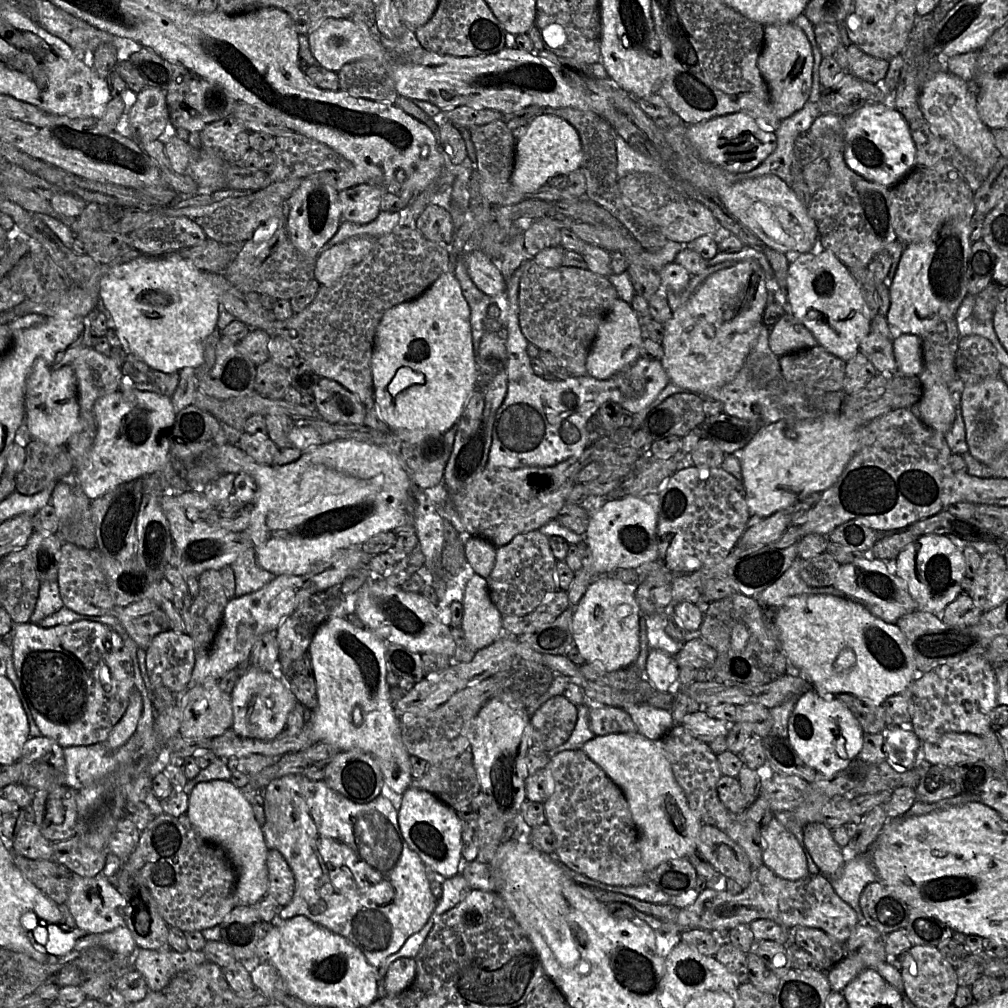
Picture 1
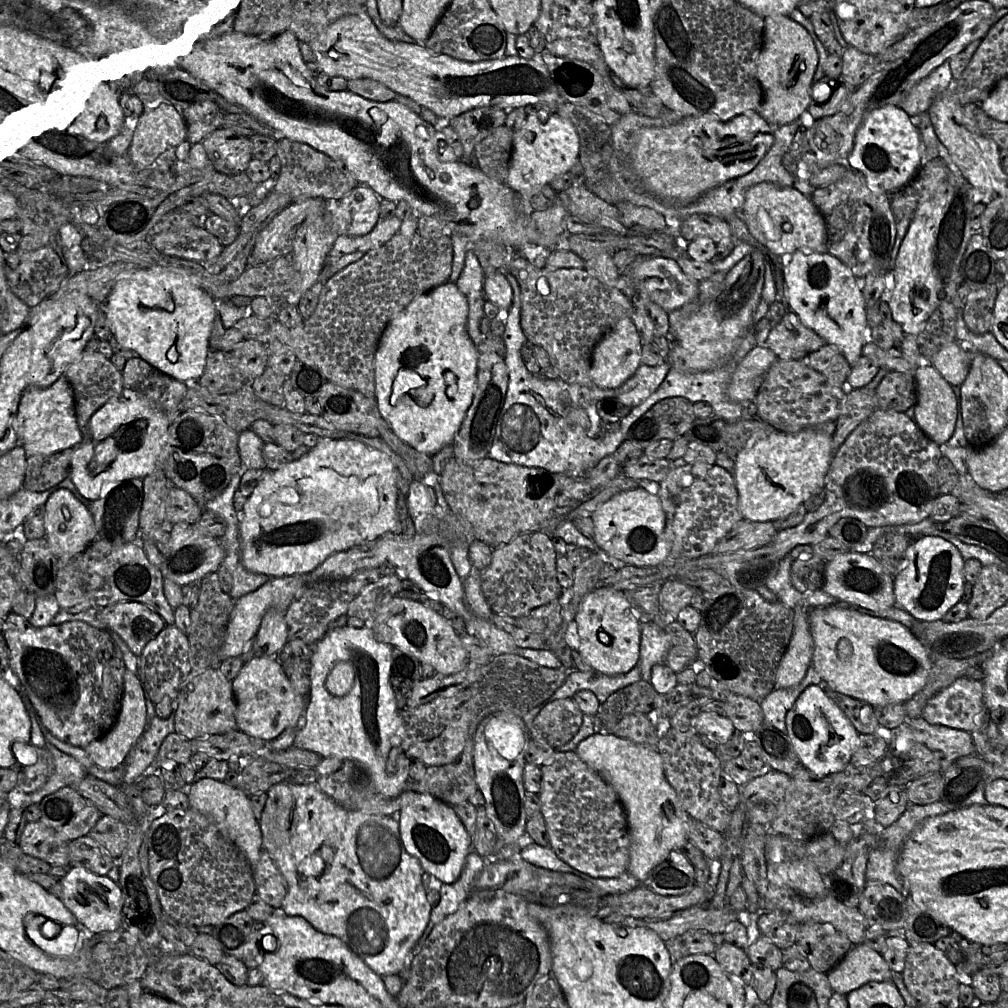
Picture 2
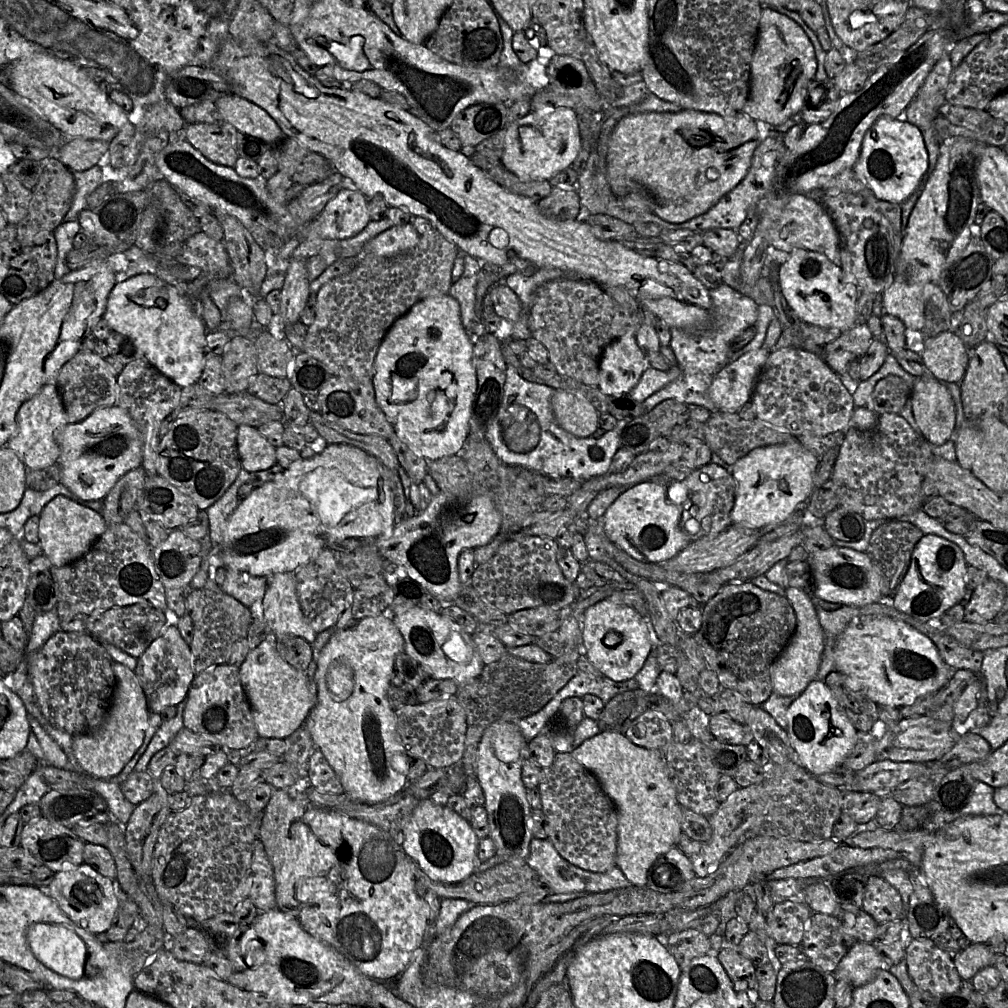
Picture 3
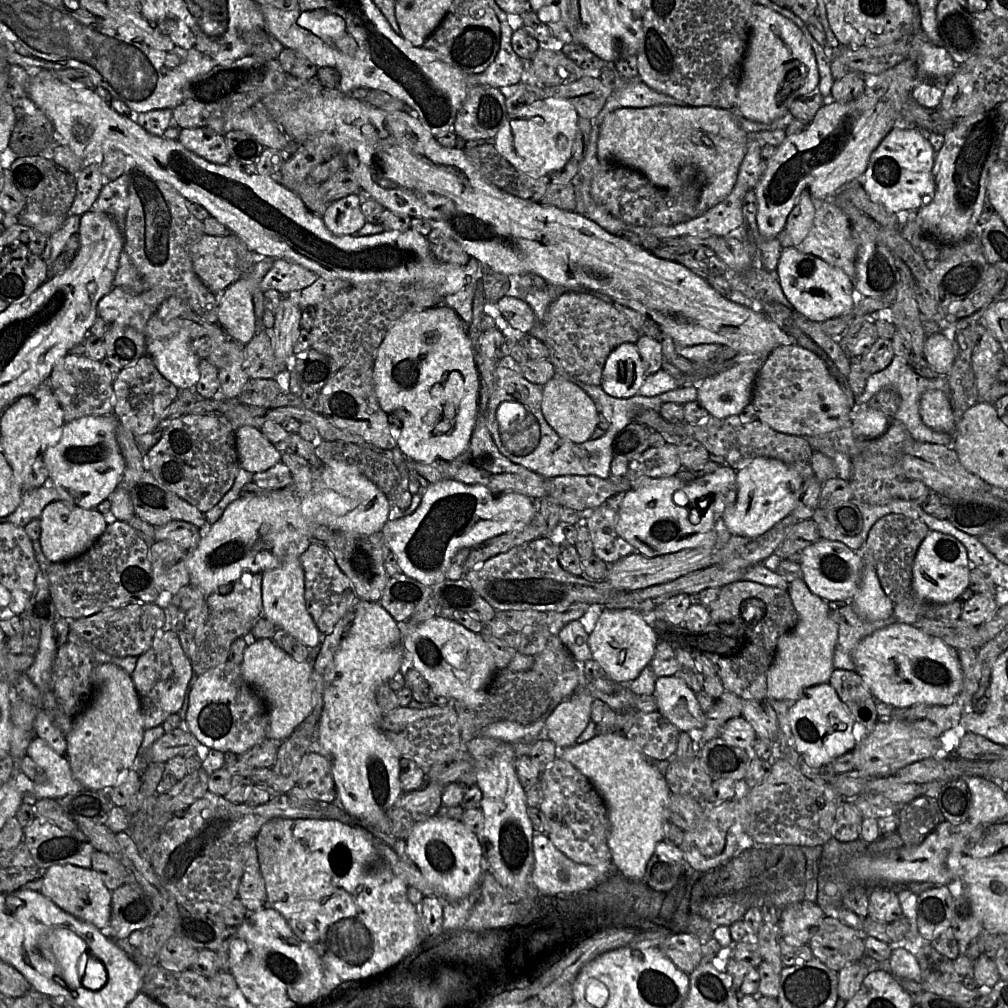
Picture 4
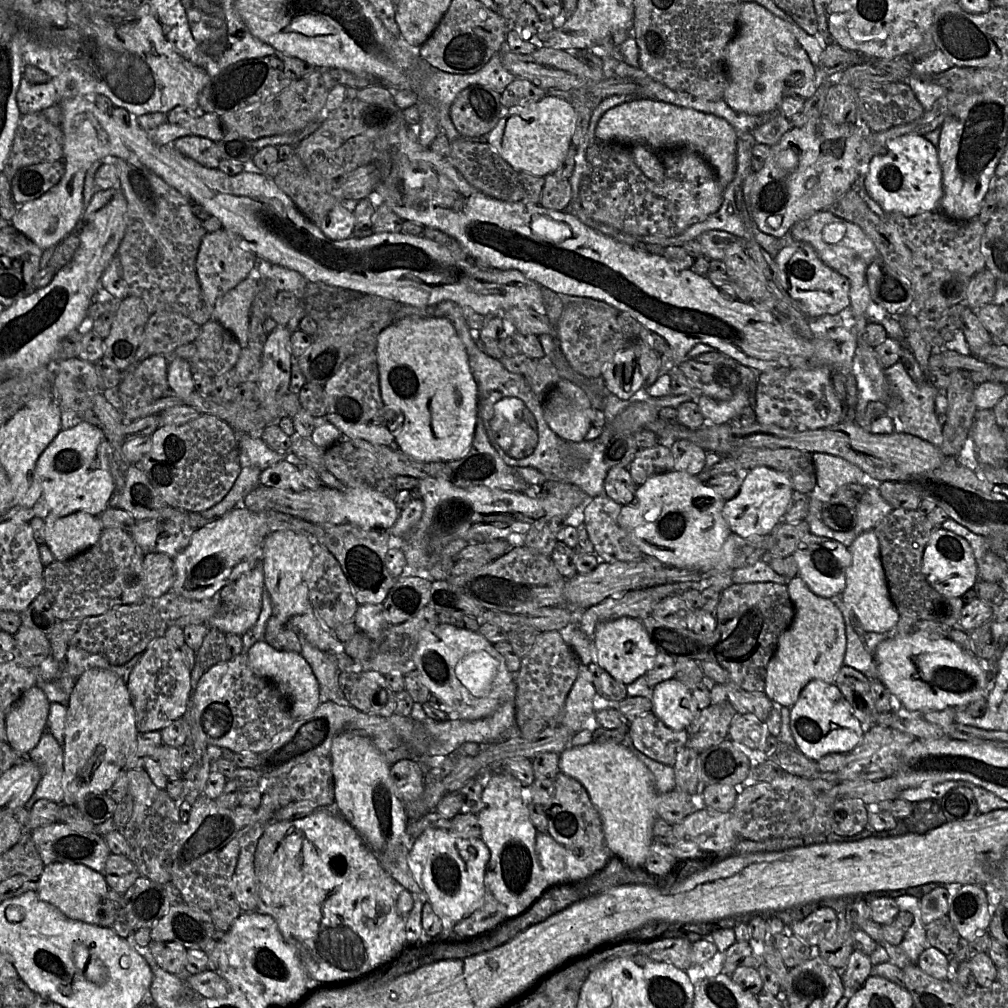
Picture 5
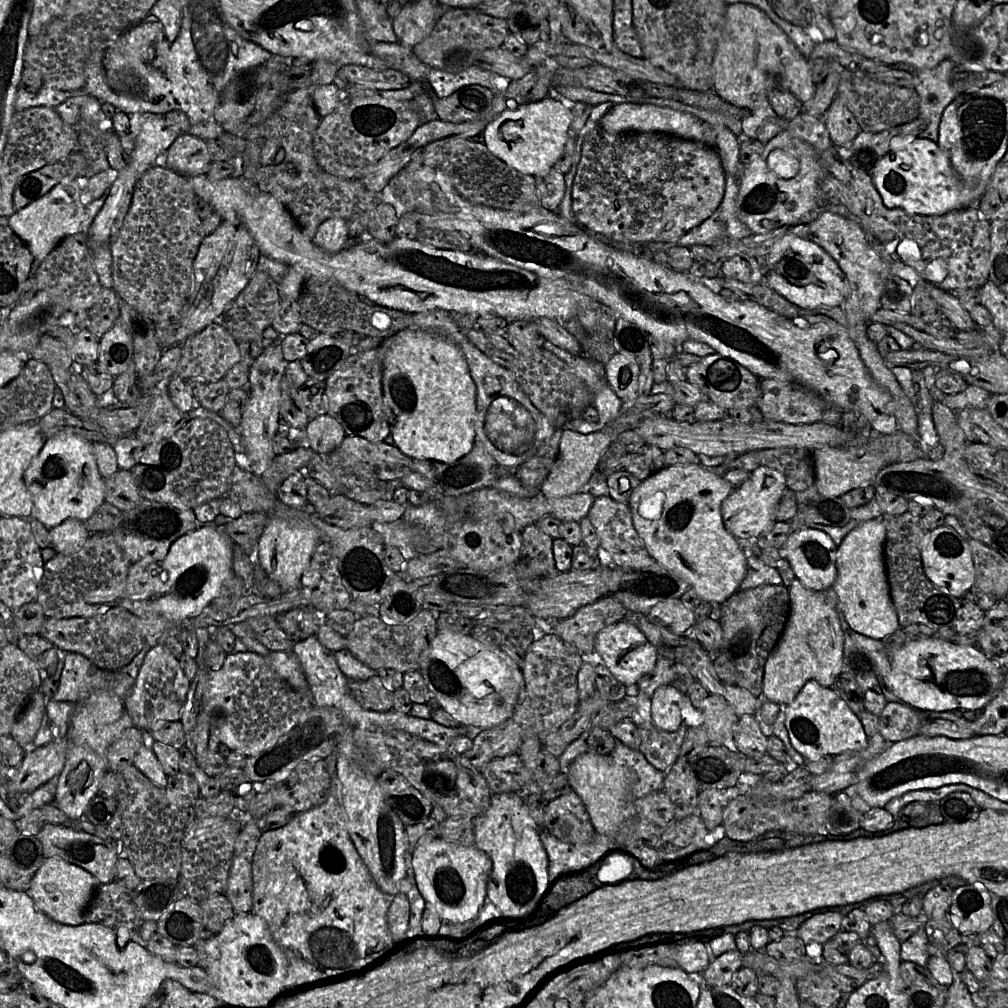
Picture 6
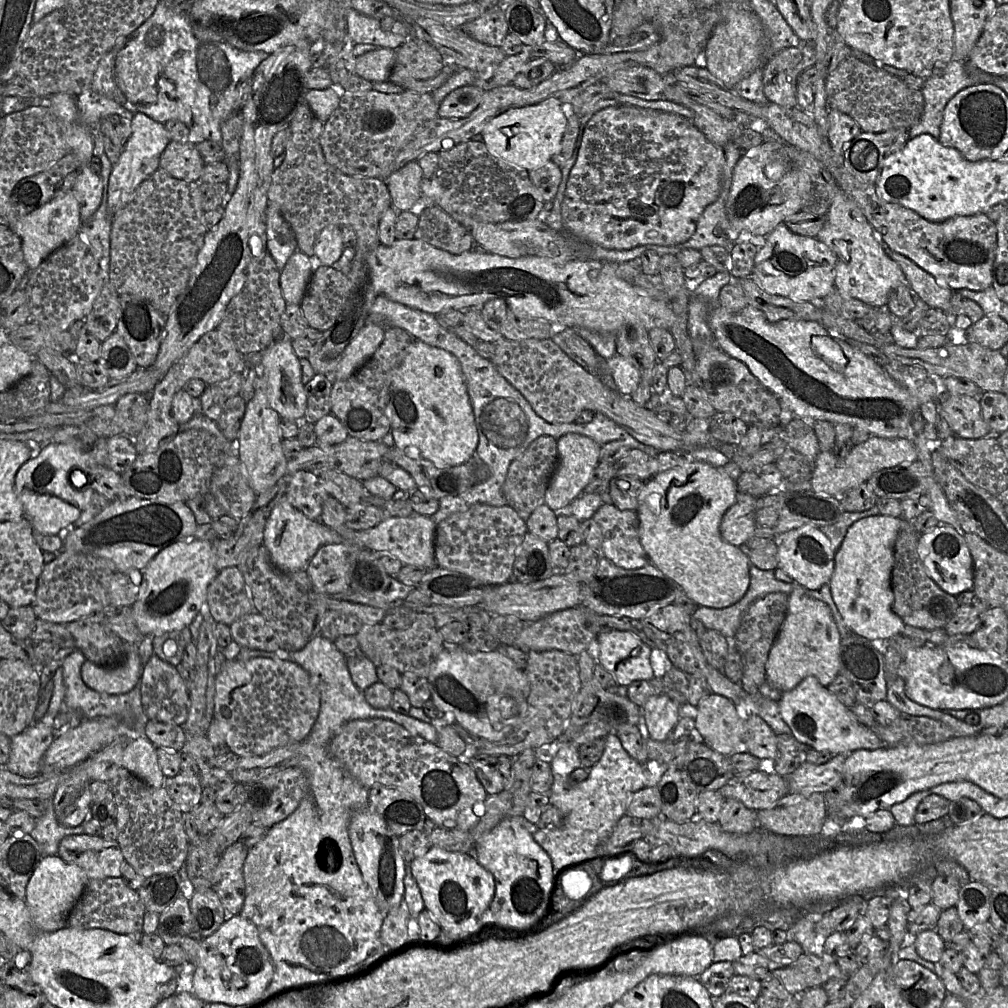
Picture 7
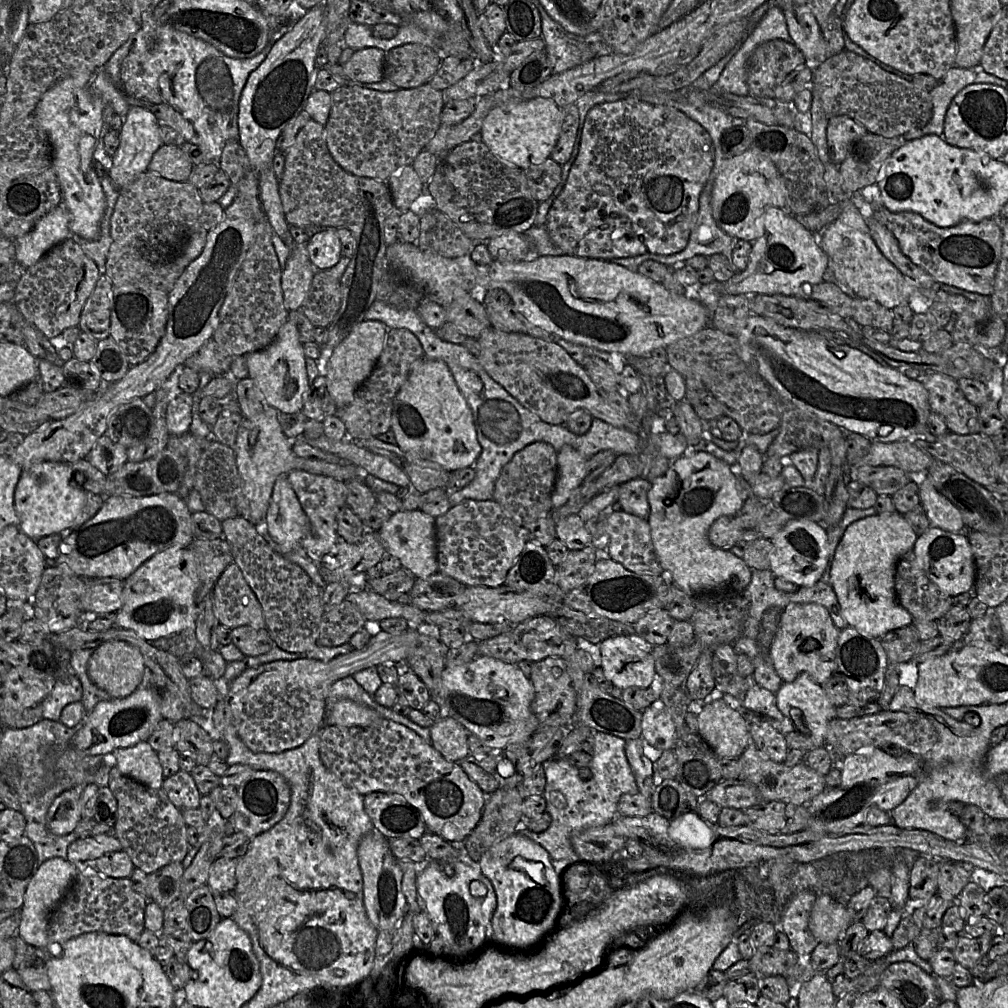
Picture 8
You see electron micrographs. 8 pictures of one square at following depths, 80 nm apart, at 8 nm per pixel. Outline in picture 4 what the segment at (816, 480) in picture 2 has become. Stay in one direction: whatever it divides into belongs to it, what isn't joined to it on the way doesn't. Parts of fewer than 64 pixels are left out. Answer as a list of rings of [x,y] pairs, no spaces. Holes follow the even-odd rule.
[[[755,458],[736,471],[736,499],[720,517],[721,526],[731,535],[747,538],[762,535],[791,515],[803,481],[800,471],[786,463],[771,458]]]

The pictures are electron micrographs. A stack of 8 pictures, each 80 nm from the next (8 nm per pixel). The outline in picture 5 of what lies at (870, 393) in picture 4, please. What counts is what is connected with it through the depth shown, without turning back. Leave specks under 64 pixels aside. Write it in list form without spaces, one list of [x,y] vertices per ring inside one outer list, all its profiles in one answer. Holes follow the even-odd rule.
[[[901,360],[884,371],[889,384],[891,401],[894,403],[888,407],[887,414],[894,419],[895,432],[905,432],[940,447],[943,443],[943,418],[936,412],[935,399],[938,393],[944,393],[944,391],[940,391],[927,381],[915,382]]]

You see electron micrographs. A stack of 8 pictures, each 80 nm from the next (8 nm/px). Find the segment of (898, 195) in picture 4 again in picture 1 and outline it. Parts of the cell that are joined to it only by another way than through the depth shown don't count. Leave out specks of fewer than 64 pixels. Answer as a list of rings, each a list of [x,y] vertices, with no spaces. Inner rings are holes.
[[[864,104],[845,117],[843,157],[850,169],[868,181],[894,186],[916,166],[916,146],[909,123],[896,108]]]

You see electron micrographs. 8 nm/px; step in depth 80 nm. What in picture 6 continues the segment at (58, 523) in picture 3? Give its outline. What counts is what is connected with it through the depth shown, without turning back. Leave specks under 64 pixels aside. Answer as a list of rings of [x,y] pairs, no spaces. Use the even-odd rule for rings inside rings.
[[[67,519],[61,524],[49,529],[52,548],[56,553],[70,554],[79,549],[90,537],[84,522],[77,519]]]

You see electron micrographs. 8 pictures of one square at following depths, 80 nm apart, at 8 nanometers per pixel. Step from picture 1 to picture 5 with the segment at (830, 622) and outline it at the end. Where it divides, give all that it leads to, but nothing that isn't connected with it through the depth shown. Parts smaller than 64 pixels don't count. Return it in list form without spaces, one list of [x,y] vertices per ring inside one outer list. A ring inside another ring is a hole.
[[[910,631],[882,641],[875,650],[878,679],[909,710],[966,708],[987,696],[995,680],[995,662],[982,663],[948,637]]]

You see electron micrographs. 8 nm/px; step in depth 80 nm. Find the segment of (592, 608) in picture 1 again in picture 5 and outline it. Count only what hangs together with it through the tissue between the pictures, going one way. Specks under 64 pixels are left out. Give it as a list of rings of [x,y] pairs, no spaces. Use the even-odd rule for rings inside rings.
[[[627,616],[598,623],[593,634],[593,644],[594,661],[625,685],[646,675],[653,667],[658,653],[642,621]]]

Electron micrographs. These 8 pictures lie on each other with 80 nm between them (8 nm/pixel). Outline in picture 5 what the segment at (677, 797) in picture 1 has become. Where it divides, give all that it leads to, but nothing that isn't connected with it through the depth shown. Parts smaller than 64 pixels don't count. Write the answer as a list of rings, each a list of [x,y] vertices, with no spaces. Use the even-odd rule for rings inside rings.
[[[622,743],[567,746],[560,754],[559,770],[577,780],[587,791],[600,815],[605,846],[610,853],[644,869],[653,843],[655,820],[655,780],[649,769]]]

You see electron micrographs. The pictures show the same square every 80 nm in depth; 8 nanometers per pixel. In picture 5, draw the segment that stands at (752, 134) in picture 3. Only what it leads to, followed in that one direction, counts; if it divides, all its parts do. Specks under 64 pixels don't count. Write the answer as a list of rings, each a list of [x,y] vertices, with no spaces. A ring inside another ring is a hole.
[[[638,98],[606,111],[595,129],[595,138],[627,146],[645,147],[655,153],[667,149],[687,148],[695,151],[714,171],[725,189],[733,180],[739,133],[723,118],[684,108],[660,100]]]

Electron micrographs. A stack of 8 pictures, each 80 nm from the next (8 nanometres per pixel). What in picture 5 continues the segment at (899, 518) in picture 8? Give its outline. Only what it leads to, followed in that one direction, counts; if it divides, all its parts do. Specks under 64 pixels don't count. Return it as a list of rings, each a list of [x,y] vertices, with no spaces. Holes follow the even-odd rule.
[[[873,530],[859,535],[849,547],[851,561],[846,570],[843,602],[859,625],[868,632],[884,633],[897,625],[899,614],[892,603],[880,559],[879,542]]]

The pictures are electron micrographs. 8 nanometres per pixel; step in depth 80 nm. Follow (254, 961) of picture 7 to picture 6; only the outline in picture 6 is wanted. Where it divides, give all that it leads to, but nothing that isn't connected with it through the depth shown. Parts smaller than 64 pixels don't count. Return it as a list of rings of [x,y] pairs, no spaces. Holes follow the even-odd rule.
[[[236,914],[214,937],[205,941],[207,967],[212,988],[207,993],[231,1006],[257,1006],[266,1003],[284,985],[288,959],[274,940],[268,924],[260,916]]]

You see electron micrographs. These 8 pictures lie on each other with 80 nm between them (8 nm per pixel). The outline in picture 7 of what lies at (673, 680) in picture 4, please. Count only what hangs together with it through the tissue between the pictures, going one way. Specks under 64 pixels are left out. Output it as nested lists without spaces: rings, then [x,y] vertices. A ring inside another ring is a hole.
[[[665,694],[650,697],[642,707],[646,736],[656,741],[667,740],[680,719],[679,709]]]

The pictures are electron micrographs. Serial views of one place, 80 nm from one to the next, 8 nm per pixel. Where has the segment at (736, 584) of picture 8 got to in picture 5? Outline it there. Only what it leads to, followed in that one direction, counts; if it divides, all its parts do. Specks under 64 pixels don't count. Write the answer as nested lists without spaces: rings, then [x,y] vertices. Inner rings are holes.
[[[671,470],[637,485],[634,499],[622,506],[619,524],[645,555],[666,566],[729,574],[729,569],[719,566],[719,556],[731,534],[722,515],[724,502],[696,475]]]

